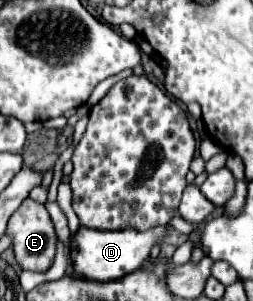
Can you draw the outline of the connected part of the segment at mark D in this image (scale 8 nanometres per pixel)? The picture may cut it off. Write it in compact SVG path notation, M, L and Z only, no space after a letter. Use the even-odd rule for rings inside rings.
M80 227L70 237L70 259L74 261L74 273L94 281L114 281L124 277L126 273L136 271L144 259L150 257L150 249L154 243L162 243L166 229L156 227L156 231L98 231Z

